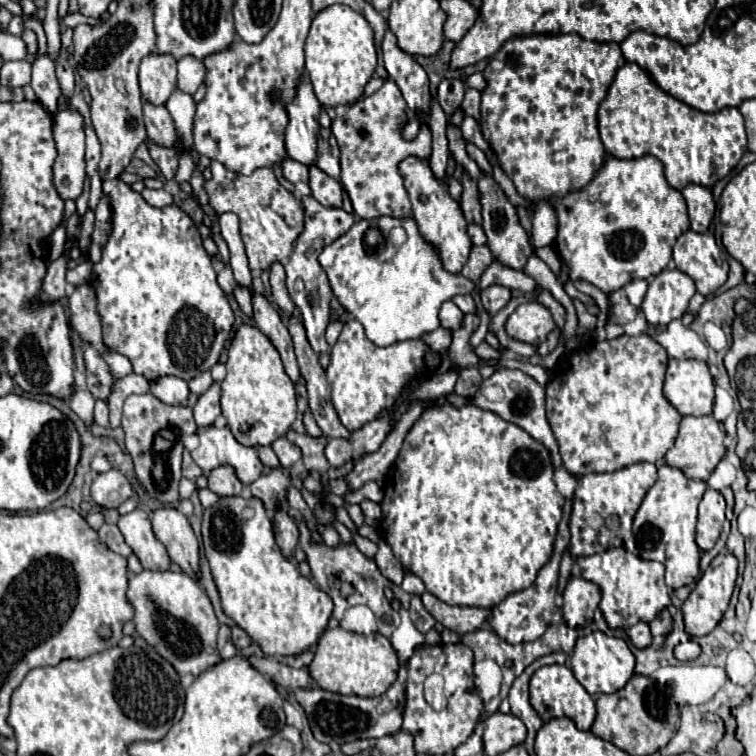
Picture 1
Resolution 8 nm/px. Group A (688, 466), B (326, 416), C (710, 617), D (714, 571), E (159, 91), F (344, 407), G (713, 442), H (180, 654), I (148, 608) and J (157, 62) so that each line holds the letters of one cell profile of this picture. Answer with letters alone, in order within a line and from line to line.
A G
B
C D
E J
F
H I

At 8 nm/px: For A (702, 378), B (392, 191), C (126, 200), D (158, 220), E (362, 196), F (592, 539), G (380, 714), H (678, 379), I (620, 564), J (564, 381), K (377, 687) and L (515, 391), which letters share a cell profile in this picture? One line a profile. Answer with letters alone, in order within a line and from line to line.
A H
B E
C D
F
G
I
J
K
L

